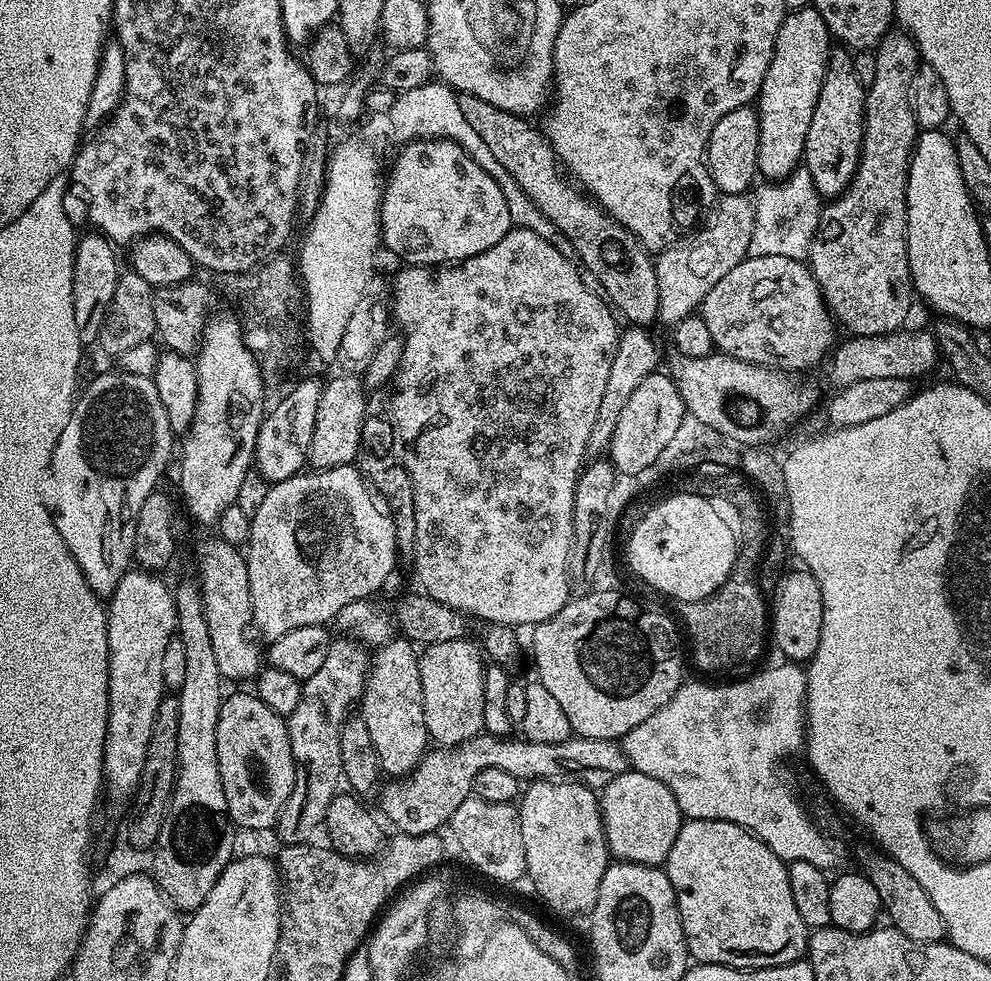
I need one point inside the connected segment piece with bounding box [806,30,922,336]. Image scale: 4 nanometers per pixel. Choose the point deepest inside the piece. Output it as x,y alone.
859,257

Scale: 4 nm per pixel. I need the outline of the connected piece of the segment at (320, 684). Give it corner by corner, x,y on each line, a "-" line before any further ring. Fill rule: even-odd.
351,638
333,639
330,650
326,654
326,662
317,672
303,681
300,689
300,701
298,706
294,706
294,714
286,718
288,726
288,737
290,738
290,750
292,756
296,759
296,785
282,810
280,819
276,821
274,835
281,841
281,845
302,844
311,841
312,835
321,831
326,810
330,802
338,794
336,788
342,784
342,773
340,770
340,731
345,720
349,719
351,710
354,706
359,705
360,696
364,692
364,687
368,681
368,670
370,667
370,656
365,645

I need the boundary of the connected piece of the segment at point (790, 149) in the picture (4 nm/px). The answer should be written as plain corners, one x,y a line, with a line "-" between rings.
797,8
785,15
758,97
758,172
765,181
784,180
801,167
806,134
810,134
810,118
814,118
814,106
818,106
818,94
822,90
824,75
828,72
828,40
828,27
826,22
822,22
822,14
818,14
816,8

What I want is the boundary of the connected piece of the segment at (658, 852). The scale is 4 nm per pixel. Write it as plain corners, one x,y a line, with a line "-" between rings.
629,770
618,774
599,793
600,816
604,820
604,837
608,851
625,864
660,866
667,861
670,846
678,838
682,813
674,794
658,778

